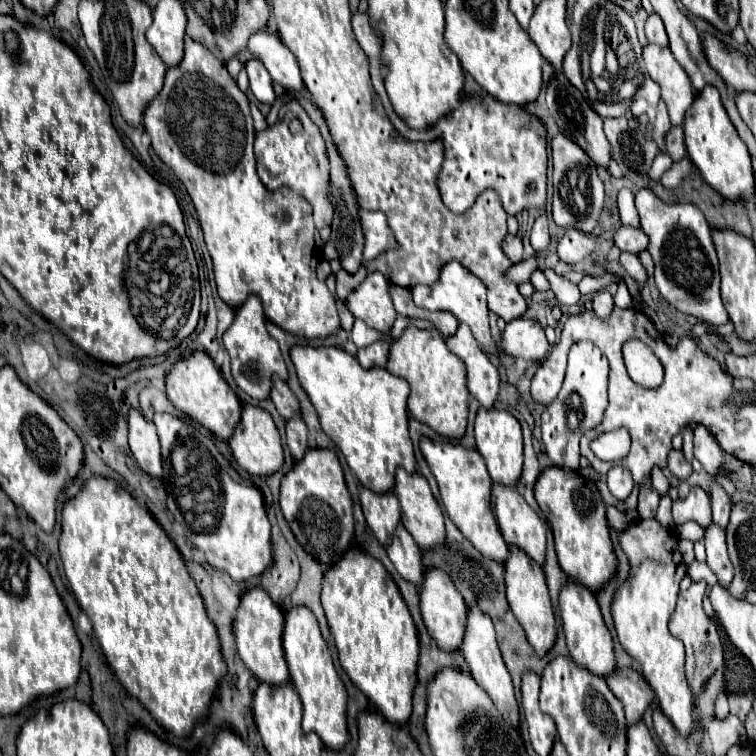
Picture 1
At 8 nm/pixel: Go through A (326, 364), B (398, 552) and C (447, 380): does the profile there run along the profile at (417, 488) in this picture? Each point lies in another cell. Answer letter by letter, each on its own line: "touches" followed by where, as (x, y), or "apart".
A: touches (405, 471)
B: touches (412, 537)
C: apart

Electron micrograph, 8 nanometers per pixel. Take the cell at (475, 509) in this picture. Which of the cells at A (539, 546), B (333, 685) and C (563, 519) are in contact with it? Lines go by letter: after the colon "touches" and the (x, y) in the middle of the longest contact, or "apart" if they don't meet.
A: touches (496, 519)
B: apart
C: apart

